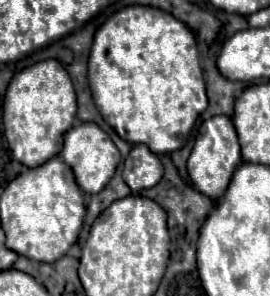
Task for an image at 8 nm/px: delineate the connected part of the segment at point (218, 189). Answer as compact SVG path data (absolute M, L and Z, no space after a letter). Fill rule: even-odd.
M216 115L216 117L210 117L208 121L203 121L202 125L198 127L196 143L188 157L188 175L194 183L194 187L198 191L202 191L204 195L208 195L210 199L218 199L222 195L222 191L228 187L230 177L240 163L242 163L240 143L238 143L238 135L236 135L236 129L234 129L230 117Z

